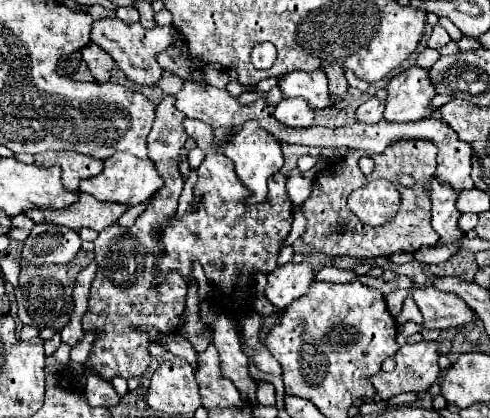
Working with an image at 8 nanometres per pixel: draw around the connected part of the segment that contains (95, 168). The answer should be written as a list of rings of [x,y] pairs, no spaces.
[[[72,151],[38,153],[34,163],[38,167],[52,167],[52,165],[62,167],[62,183],[68,191],[78,191],[78,183],[82,179],[98,175],[104,167],[104,163],[100,159],[92,159],[88,155],[80,155],[80,153],[72,153]]]

